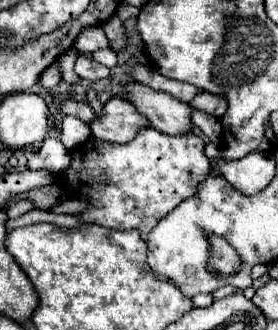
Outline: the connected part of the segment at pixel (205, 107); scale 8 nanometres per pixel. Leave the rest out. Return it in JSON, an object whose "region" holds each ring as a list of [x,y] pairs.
{"region":[[[200,92],[192,102],[190,102],[192,108],[198,108],[206,114],[212,114],[216,118],[222,118],[226,108],[228,108],[228,100],[224,100],[224,96],[216,96],[216,94],[210,94],[210,92]]]}

